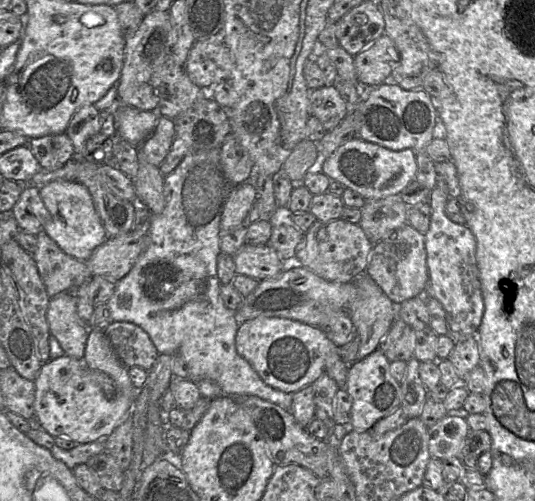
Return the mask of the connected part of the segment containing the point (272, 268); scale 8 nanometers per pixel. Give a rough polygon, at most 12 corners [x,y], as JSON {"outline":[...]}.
{"outline":[[246,243],[233,256],[236,273],[258,281],[283,271],[268,244]]}

